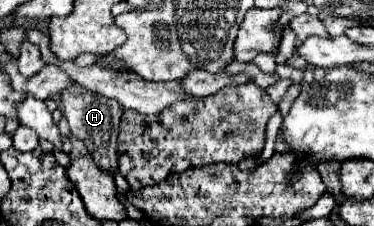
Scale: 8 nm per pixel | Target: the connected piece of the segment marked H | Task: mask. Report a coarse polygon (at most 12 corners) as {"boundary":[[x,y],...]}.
{"boundary":[[63,89],[71,135],[95,165],[117,171],[123,107],[99,93]]}

